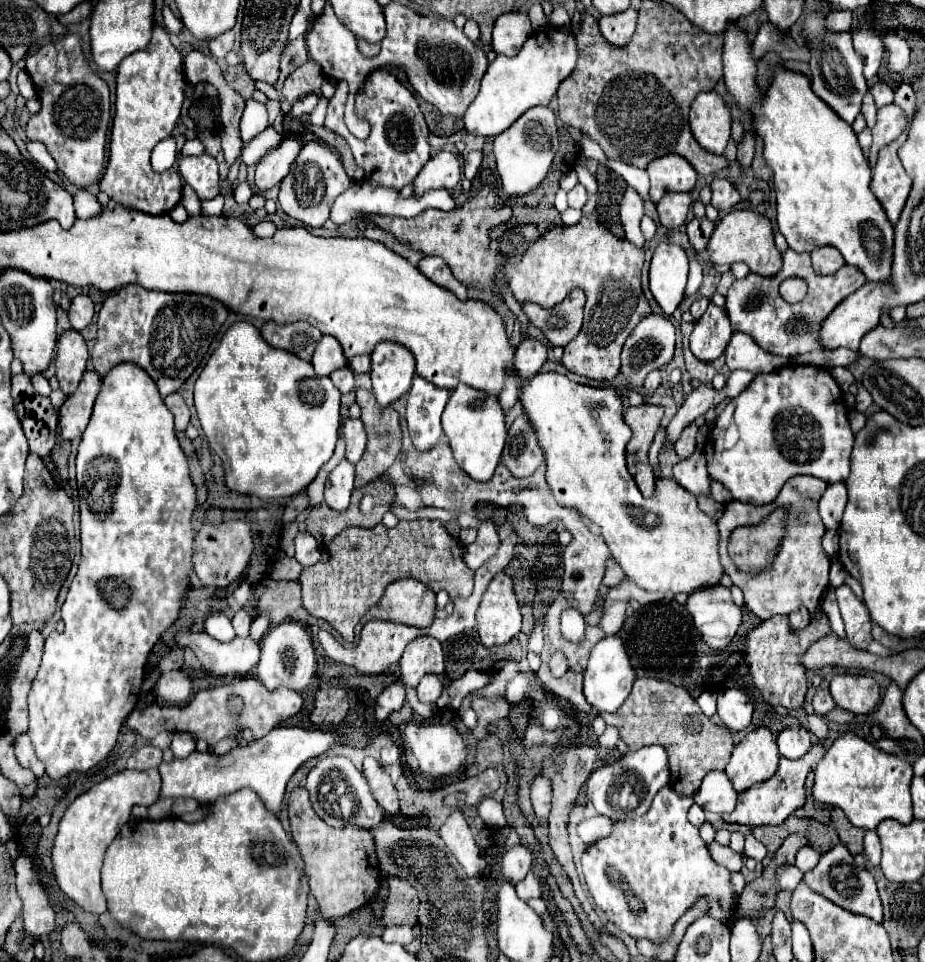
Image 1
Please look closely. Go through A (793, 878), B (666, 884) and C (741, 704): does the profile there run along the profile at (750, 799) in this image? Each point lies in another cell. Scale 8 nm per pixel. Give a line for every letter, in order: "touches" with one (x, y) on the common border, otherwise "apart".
A: apart
B: apart
C: apart

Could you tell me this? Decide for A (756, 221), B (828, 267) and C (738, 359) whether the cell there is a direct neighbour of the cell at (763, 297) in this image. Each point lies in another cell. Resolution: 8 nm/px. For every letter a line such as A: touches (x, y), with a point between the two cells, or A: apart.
A: touches (774, 274)
B: touches (820, 274)
C: touches (760, 346)

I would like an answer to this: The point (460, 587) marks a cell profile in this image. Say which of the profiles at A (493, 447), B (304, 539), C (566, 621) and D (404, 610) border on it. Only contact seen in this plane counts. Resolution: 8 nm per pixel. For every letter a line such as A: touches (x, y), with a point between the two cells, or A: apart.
A: apart
B: touches (318, 560)
C: apart
D: touches (393, 582)

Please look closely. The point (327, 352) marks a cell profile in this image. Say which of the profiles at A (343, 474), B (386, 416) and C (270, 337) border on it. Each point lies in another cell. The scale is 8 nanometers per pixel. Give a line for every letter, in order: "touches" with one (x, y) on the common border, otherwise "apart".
A: apart
B: apart
C: touches (315, 348)

